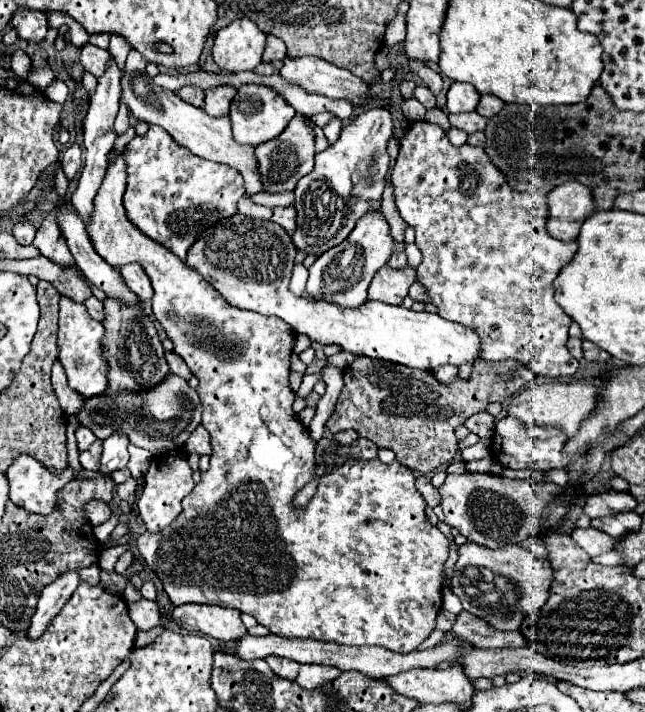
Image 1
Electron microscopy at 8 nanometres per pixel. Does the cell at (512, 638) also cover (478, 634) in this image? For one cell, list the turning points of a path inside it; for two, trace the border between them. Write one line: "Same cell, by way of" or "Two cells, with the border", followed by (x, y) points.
Same cell, by way of (481, 639)

